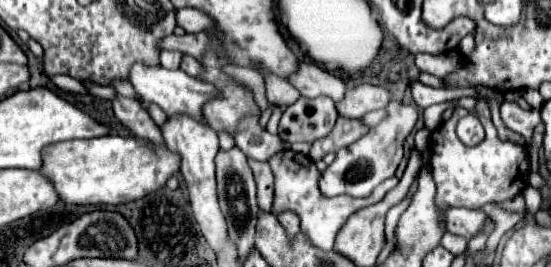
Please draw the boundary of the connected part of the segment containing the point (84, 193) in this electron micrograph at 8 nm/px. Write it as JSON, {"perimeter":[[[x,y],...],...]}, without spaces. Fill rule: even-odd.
{"perimeter":[[[104,135],[90,141],[60,141],[58,145],[48,145],[42,149],[42,169],[44,177],[50,177],[50,183],[56,187],[60,201],[74,205],[120,205],[128,201],[142,199],[144,195],[160,189],[166,181],[176,175],[180,169],[180,157],[172,153],[168,147],[154,147],[148,141],[138,137],[120,137],[120,135]]]}

